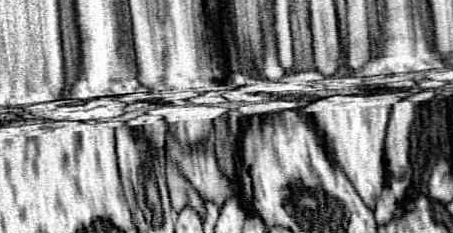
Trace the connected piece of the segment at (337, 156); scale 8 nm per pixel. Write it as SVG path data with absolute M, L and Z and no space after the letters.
M384 90L372 94L333 95L316 100L301 108L312 118L315 127L324 132L326 146L330 148L336 164L348 176L362 200L378 200L386 182L384 142L392 104L408 98L412 90Z

